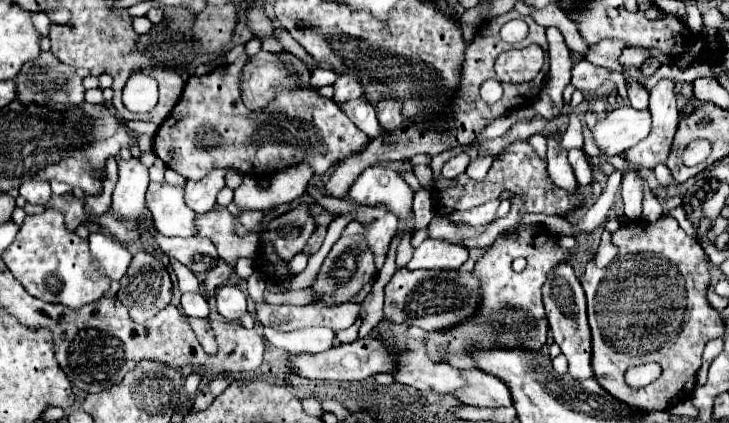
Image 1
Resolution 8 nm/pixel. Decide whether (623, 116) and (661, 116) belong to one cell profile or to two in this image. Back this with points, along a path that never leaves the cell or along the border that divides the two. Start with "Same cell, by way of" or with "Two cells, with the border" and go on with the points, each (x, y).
Two cells, with the border (626, 154), (626, 151), (634, 148), (634, 145), (639, 145), (640, 141), (646, 140), (650, 136), (653, 125), (649, 109)

